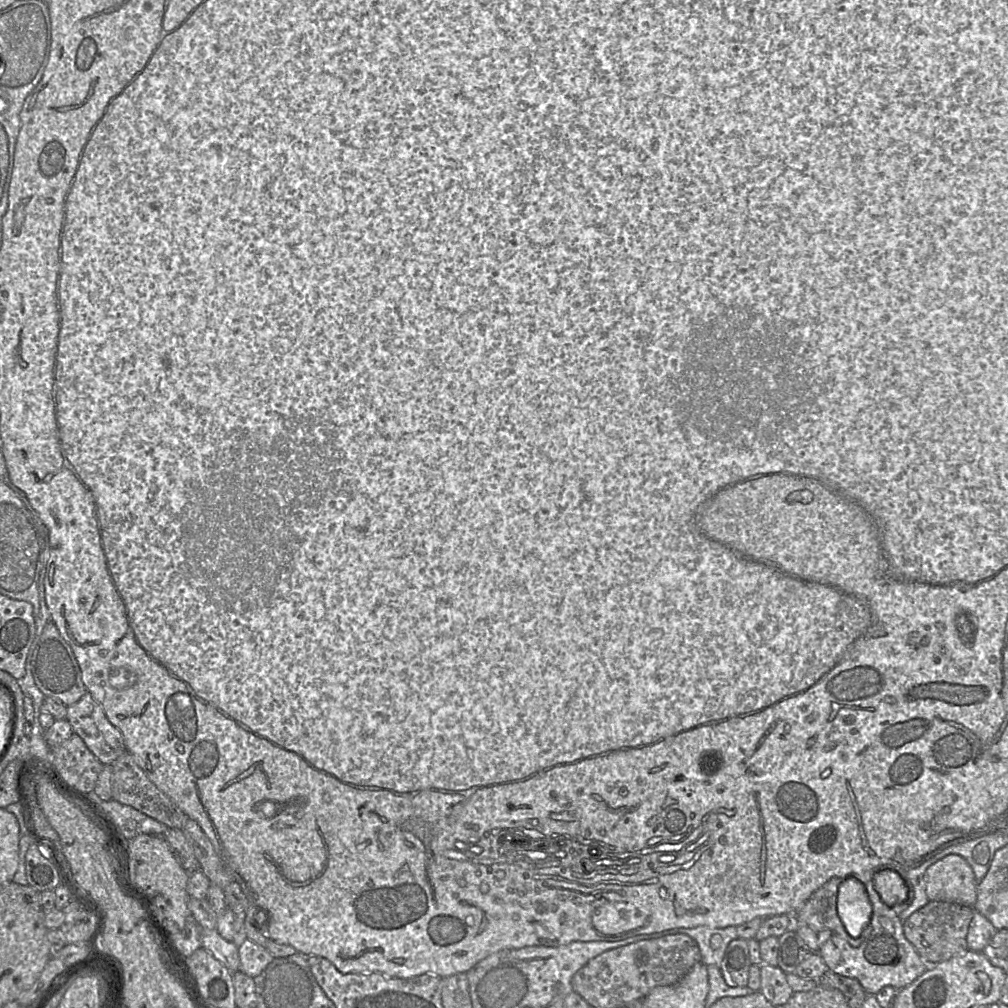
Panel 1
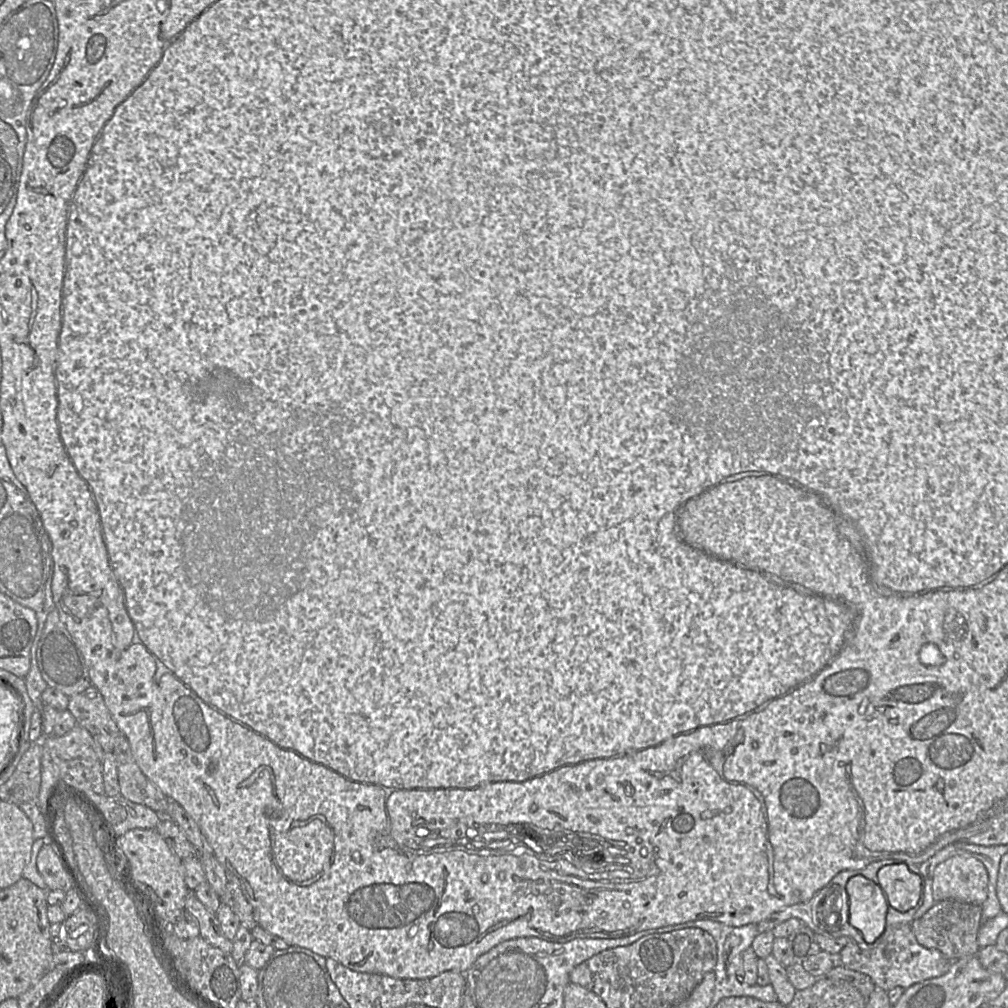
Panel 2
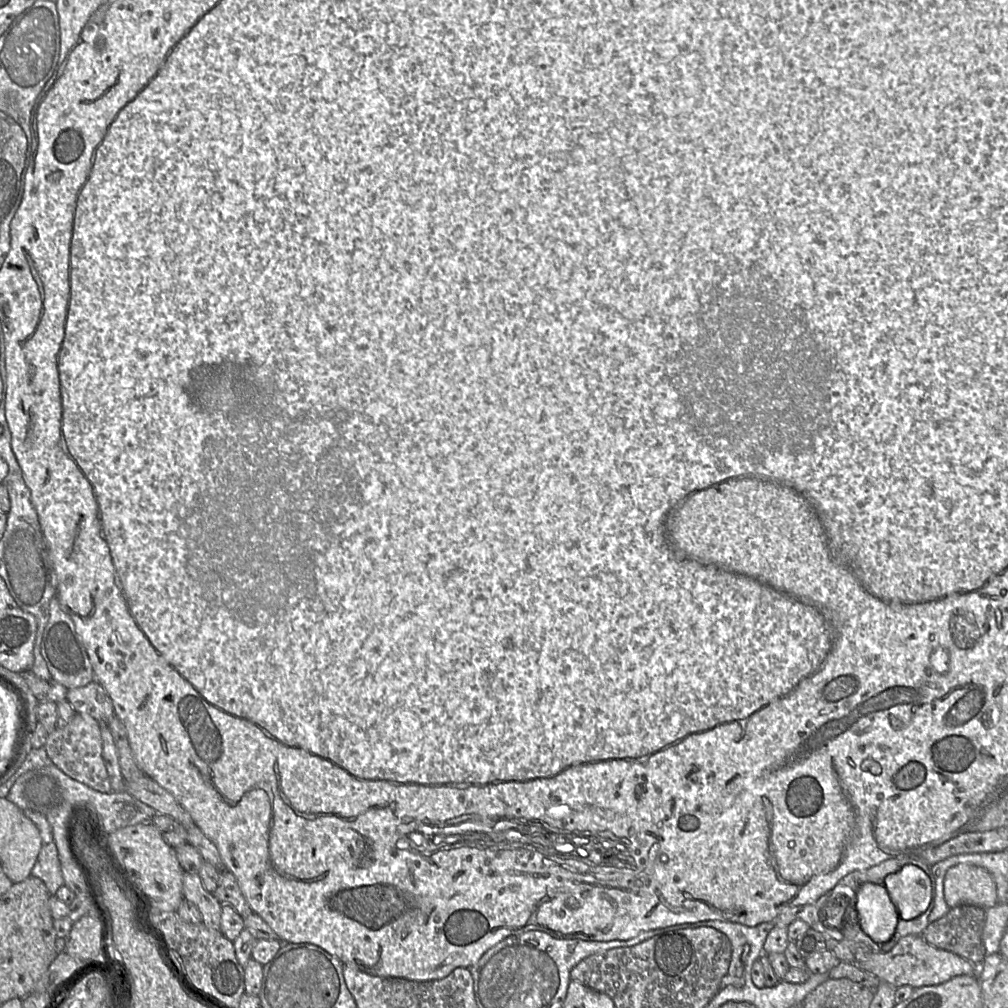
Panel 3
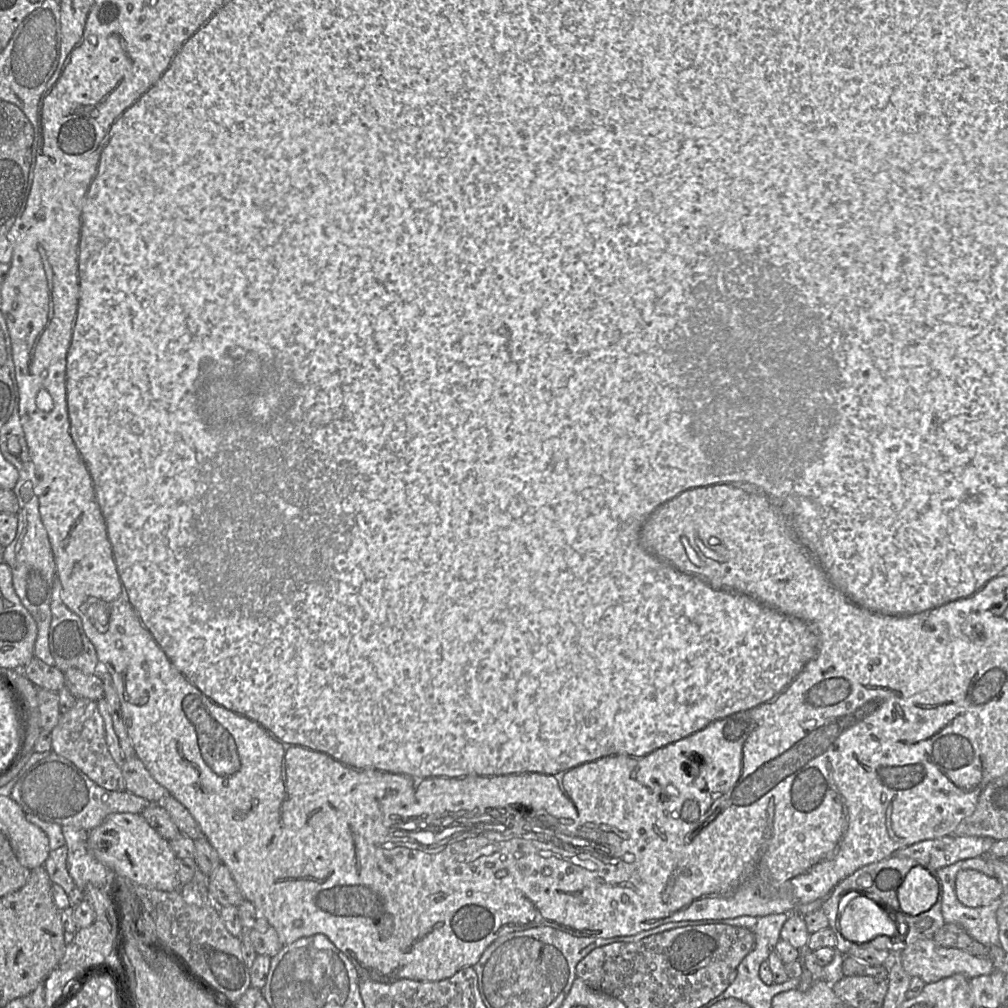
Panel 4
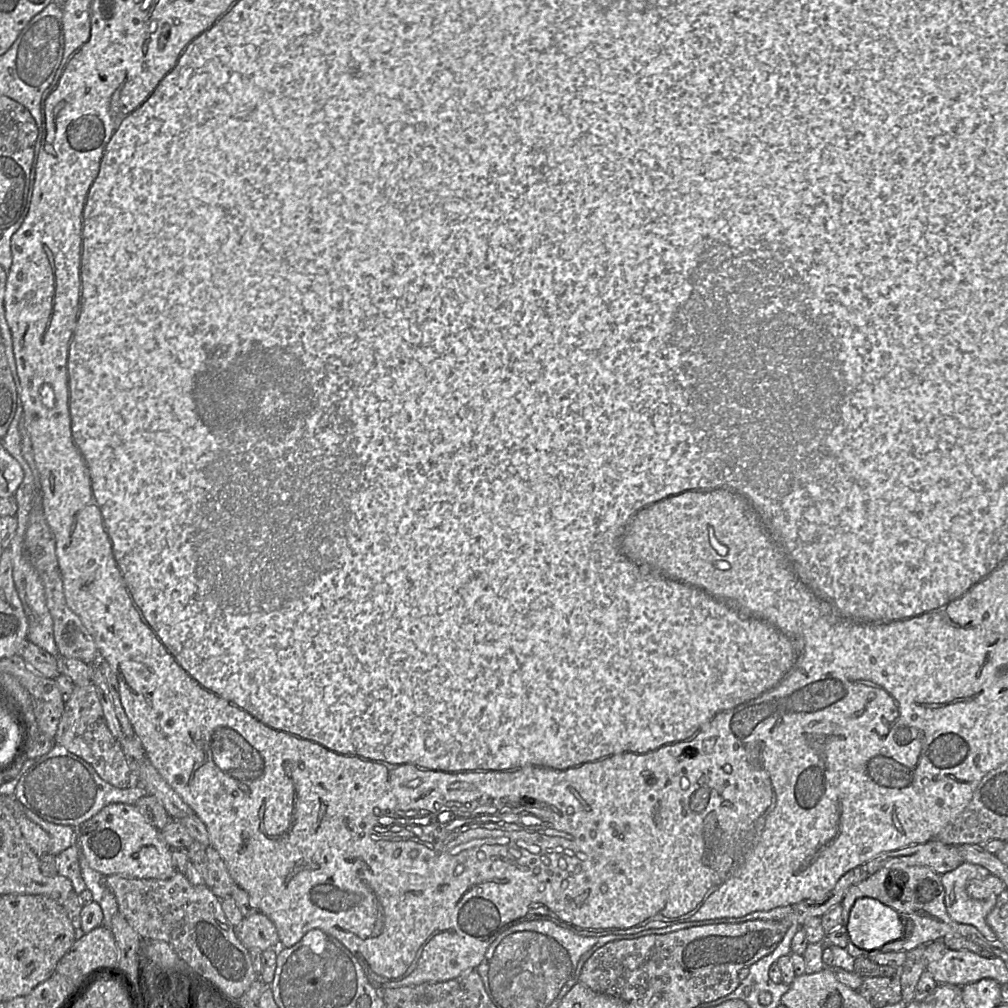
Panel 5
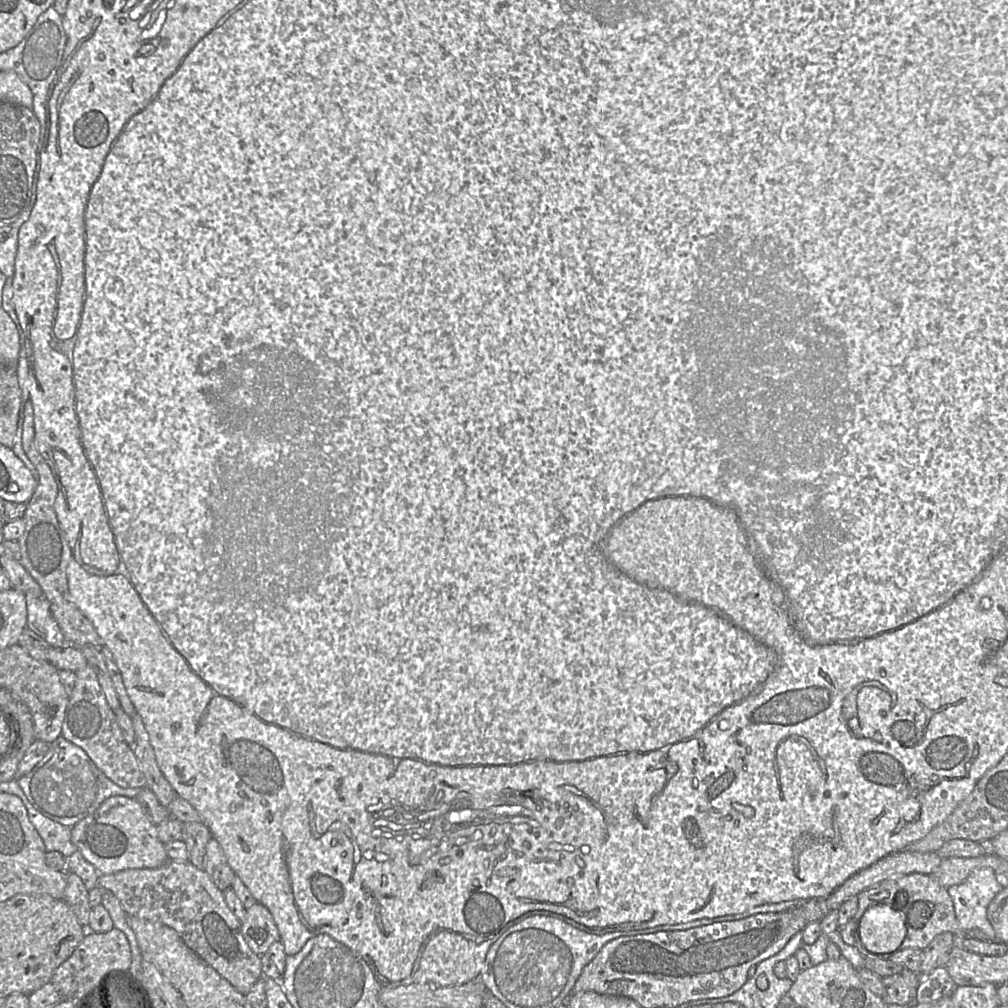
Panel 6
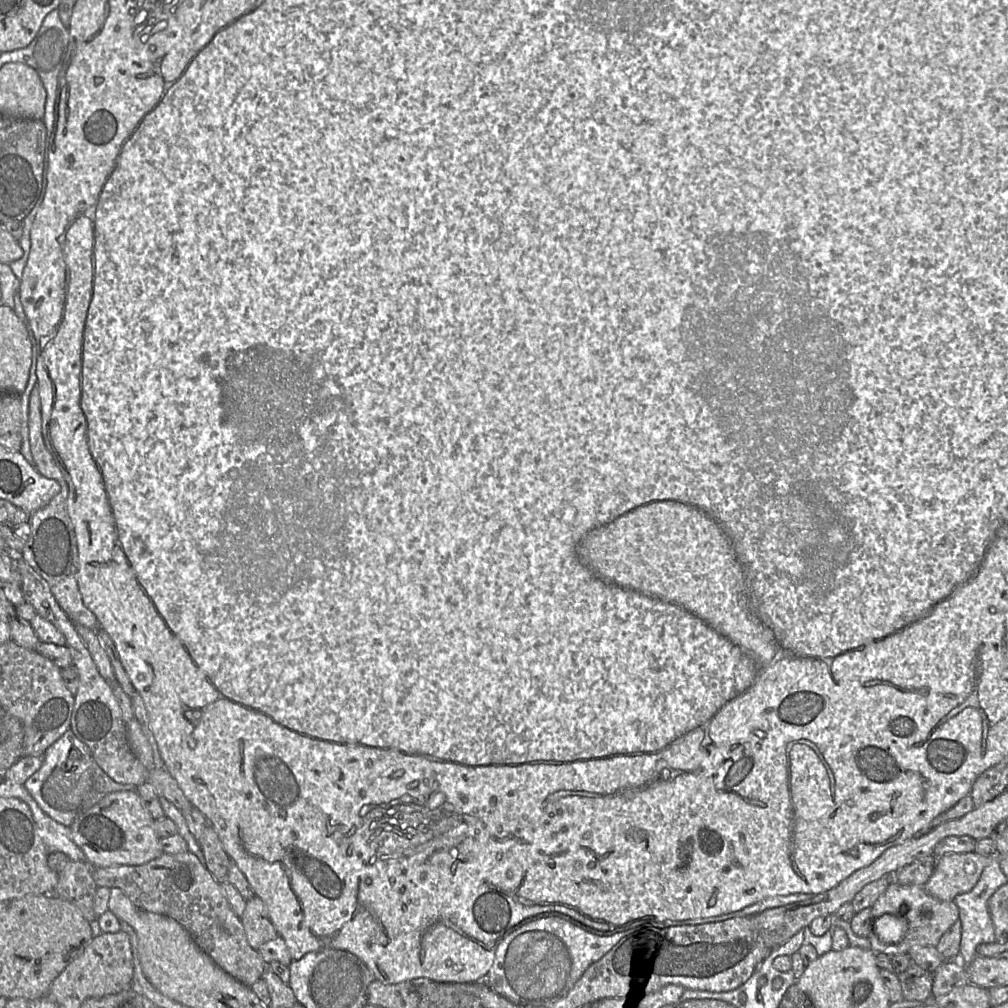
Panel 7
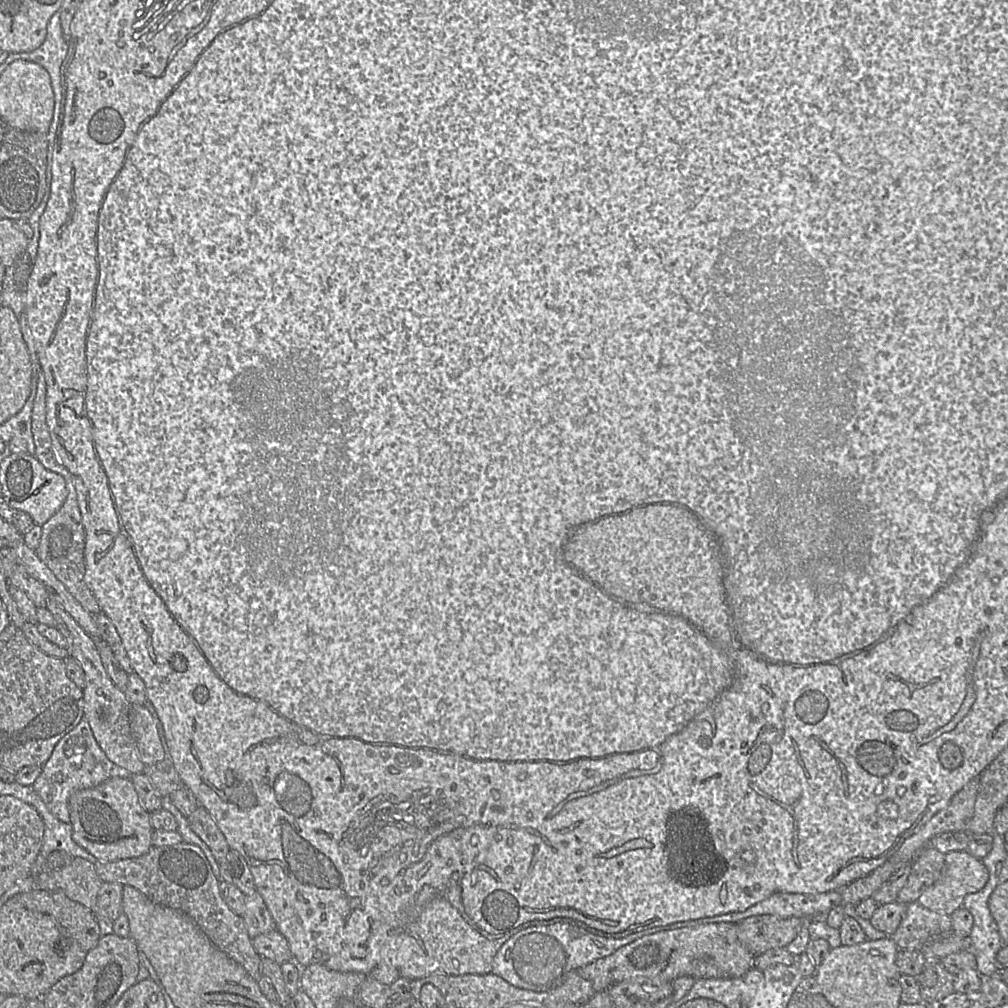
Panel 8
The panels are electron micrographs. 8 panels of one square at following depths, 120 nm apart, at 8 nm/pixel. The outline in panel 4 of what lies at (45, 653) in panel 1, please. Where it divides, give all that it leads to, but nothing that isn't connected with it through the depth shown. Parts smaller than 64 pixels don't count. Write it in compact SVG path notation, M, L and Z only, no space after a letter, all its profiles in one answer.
M57 576L53 585L51 601L49 647L54 658L54 665L62 672L69 668L77 668L86 674L99 673L101 667L95 646L87 636L80 617L64 604L62 586Z

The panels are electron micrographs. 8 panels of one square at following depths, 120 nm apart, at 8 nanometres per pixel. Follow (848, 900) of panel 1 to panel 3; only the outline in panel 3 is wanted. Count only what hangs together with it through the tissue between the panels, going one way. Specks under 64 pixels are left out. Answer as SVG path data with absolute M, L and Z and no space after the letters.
M870 882L860 885L855 908L861 929L874 942L883 944L893 937L899 914L884 885Z

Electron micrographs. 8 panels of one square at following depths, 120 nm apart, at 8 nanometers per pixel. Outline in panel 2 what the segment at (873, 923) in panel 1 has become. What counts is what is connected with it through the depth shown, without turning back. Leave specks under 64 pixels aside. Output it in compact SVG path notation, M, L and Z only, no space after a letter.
M910 924L893 925L891 929L886 925L883 934L872 944L860 947L858 943L849 943L835 957L844 967L868 975L876 988L885 991L895 987L906 989L916 983L939 977L948 971L951 964L951 960L940 951L920 945Z

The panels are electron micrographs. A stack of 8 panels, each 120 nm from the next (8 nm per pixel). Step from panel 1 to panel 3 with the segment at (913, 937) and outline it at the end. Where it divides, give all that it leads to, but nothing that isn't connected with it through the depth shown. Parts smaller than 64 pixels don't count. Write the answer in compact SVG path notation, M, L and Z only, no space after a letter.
M959 905L928 924L921 936L930 945L953 952L979 966L987 955L982 931L986 909L975 905Z

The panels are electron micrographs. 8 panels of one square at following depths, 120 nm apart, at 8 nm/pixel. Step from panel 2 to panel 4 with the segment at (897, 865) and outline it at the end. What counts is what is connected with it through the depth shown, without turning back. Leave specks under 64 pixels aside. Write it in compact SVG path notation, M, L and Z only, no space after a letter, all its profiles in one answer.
M917 864L912 867L898 888L900 911L916 916L929 910L937 901L940 881L936 873Z

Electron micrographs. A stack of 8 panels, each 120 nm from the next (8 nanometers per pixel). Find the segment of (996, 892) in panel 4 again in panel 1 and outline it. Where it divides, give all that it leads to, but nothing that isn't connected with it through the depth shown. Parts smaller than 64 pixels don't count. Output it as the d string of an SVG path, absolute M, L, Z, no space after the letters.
M948 855L925 872L926 894L930 901L945 901L973 907L977 881L968 862L959 855Z

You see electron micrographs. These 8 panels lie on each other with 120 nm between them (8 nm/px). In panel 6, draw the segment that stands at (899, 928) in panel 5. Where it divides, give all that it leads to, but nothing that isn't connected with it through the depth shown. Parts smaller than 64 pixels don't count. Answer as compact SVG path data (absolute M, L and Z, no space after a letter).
M879 904L864 912L858 931L863 946L870 953L891 954L900 949L907 929L902 912Z

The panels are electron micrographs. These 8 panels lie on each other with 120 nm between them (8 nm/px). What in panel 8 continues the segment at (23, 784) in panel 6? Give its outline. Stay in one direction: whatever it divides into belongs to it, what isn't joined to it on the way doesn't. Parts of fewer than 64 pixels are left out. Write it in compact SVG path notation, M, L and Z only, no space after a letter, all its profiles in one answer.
M86 718L65 734L56 744L50 758L32 787L51 814L62 822L70 822L70 797L79 790L93 788L104 781L120 777L131 779L132 773L110 761L97 743Z

